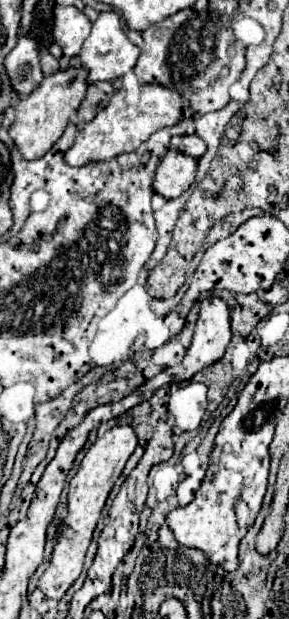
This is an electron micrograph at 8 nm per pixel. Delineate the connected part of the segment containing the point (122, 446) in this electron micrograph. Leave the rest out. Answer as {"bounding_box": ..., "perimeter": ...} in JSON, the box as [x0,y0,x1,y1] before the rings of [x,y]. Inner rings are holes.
{"bounding_box":[39,426,137,600],"perimeter":[[[115,426],[115,428],[107,430],[101,438],[97,438],[97,442],[85,454],[77,474],[69,482],[71,490],[69,490],[69,500],[67,500],[67,516],[57,526],[55,546],[53,546],[53,554],[49,558],[49,566],[43,572],[43,576],[39,578],[39,590],[47,598],[61,600],[63,594],[67,592],[67,588],[79,578],[93,530],[97,526],[97,520],[101,516],[109,490],[113,488],[115,480],[123,472],[125,462],[129,460],[129,456],[133,454],[135,448],[137,448],[135,430],[131,426]]]}

